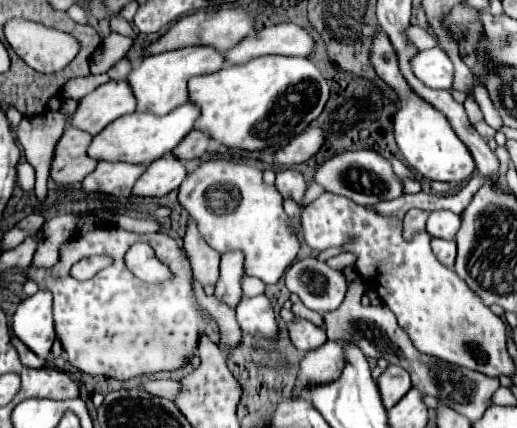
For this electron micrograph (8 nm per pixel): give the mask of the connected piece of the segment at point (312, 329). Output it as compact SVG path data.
M295 317L293 321L287 323L287 331L289 331L289 337L291 337L291 343L301 351L311 351L311 349L317 349L321 347L321 343L327 341L327 335L321 327L313 325L311 321L307 319L301 319L301 317Z

